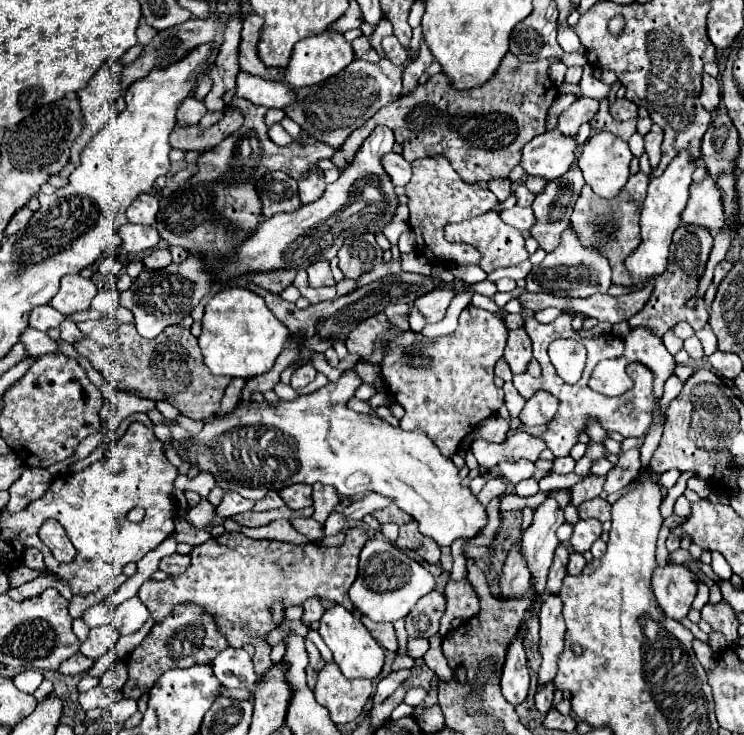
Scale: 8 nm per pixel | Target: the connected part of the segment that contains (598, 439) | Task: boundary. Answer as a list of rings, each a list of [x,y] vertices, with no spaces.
[[[588,424],[588,438],[590,438],[590,442],[604,444],[604,440],[608,438],[608,434],[600,428],[600,424]]]

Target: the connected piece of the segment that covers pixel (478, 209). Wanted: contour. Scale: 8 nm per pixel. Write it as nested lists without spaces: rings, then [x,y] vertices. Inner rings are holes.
[[[444,156],[436,158],[424,158],[412,162],[412,178],[404,186],[406,196],[408,196],[408,208],[410,208],[410,228],[416,234],[416,252],[424,254],[426,258],[438,258],[446,260],[450,264],[454,262],[466,262],[466,264],[478,264],[480,262],[480,252],[476,250],[466,250],[466,244],[454,244],[444,238],[444,226],[452,222],[464,222],[470,218],[476,218],[484,212],[488,212],[498,200],[488,188],[480,186],[470,186],[466,184],[454,168],[444,160]],[[464,246],[464,250],[460,250]]]

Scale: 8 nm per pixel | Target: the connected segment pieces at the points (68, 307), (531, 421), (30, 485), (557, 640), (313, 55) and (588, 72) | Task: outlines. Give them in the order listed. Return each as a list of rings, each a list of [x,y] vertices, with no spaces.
[[[70,274],[60,280],[60,290],[50,300],[50,306],[54,306],[64,316],[70,316],[74,312],[88,310],[96,292],[98,290],[92,280],[86,280],[80,274]]]
[[[538,392],[532,396],[532,400],[526,402],[520,420],[524,426],[538,426],[538,424],[548,424],[552,416],[556,414],[556,398],[552,398],[546,392]]]
[[[24,468],[22,476],[10,486],[10,500],[6,504],[8,512],[18,512],[26,508],[32,500],[44,496],[44,492],[50,488],[52,476],[48,470],[40,468]]]
[[[546,596],[539,612],[540,623],[540,670],[538,686],[546,686],[556,676],[556,656],[564,648],[564,618],[562,618],[562,600],[560,596]]]
[[[328,30],[324,34],[318,34],[318,36],[312,36],[312,38],[304,38],[304,40],[300,40],[294,46],[294,52],[290,56],[288,68],[284,70],[284,76],[286,76],[286,82],[290,86],[294,86],[294,88],[312,86],[312,84],[320,84],[320,82],[328,80],[328,76],[334,76],[336,72],[346,68],[352,60],[354,60],[352,46],[344,40],[342,34]]]
[[[587,62],[582,69],[583,75],[579,82],[582,96],[598,101],[607,98],[610,87],[594,77],[594,67]]]

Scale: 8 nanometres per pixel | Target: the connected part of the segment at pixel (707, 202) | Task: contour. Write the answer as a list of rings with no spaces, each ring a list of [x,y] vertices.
[[[706,176],[702,182],[692,182],[690,198],[680,214],[682,224],[694,224],[716,234],[726,224],[726,214],[722,206],[722,192],[718,190],[716,178]]]

